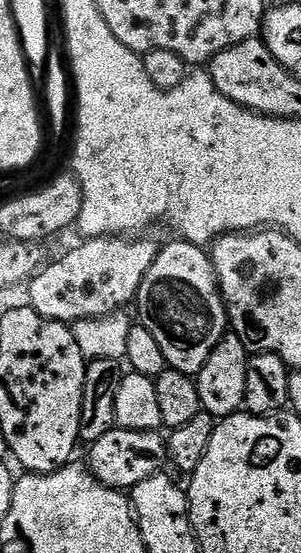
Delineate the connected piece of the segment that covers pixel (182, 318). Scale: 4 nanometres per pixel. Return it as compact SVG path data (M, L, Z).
M174 240L159 251L153 268L139 289L138 321L157 340L168 367L183 374L198 375L209 360L213 348L228 333L227 305L219 290L219 281L211 263L211 255L202 246L186 240Z

